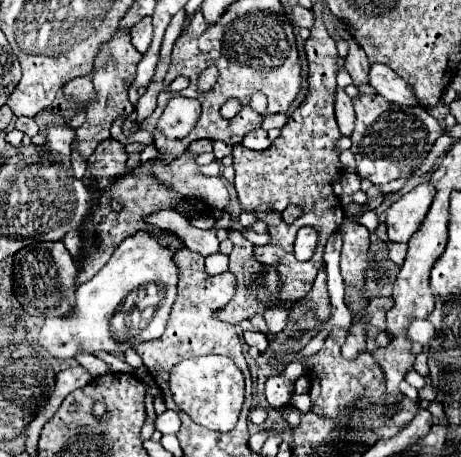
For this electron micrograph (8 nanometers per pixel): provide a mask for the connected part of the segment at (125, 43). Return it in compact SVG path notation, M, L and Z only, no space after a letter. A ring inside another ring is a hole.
M117 29L113 33L113 37L101 45L97 57L95 57L95 69L93 69L93 87L95 87L95 99L89 101L89 105L85 107L87 111L87 119L85 123L77 129L77 137L75 137L75 149L79 151L79 155L83 159L89 159L97 145L105 139L109 139L109 127L117 117L129 117L133 113L133 105L127 99L127 89L129 83L135 77L135 69L137 63L141 61L141 53L131 45L131 37L129 31L121 31Z

